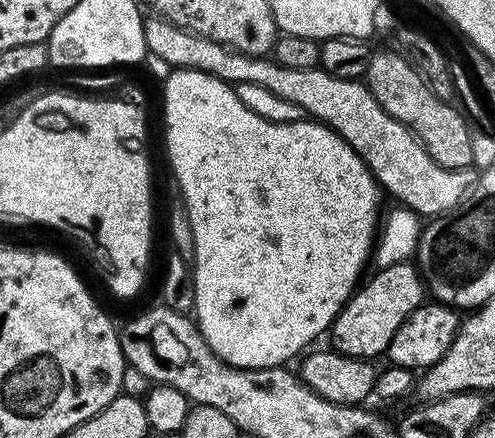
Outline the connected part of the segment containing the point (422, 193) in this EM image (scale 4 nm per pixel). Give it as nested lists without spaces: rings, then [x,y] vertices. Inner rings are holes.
[[[149,18],[144,21],[146,46],[150,57],[157,56],[153,58],[162,64],[168,64],[170,69],[190,68],[191,70],[199,70],[203,74],[211,74],[215,78],[224,80],[226,84],[234,86],[253,84],[256,88],[262,88],[271,94],[275,94],[275,98],[279,98],[282,104],[286,106],[294,104],[295,107],[302,108],[305,111],[302,113],[306,117],[334,128],[353,147],[355,154],[359,154],[359,158],[363,158],[363,162],[369,168],[370,174],[376,178],[378,185],[388,195],[390,192],[397,199],[398,205],[408,208],[410,212],[417,213],[418,217],[441,216],[443,213],[456,208],[457,203],[477,183],[479,172],[476,167],[444,168],[439,166],[439,162],[435,162],[435,158],[431,158],[431,154],[427,154],[427,150],[413,135],[413,131],[407,126],[403,126],[403,122],[391,118],[391,114],[387,114],[387,110],[383,110],[383,106],[379,106],[379,102],[371,94],[368,83],[361,80],[335,78],[320,66],[307,69],[289,69],[287,66],[277,63],[273,58],[248,56],[242,52],[234,52],[232,48],[219,43],[218,40],[212,40],[206,36],[194,36],[193,33],[178,28],[169,20],[164,18],[153,19],[157,20]]]

